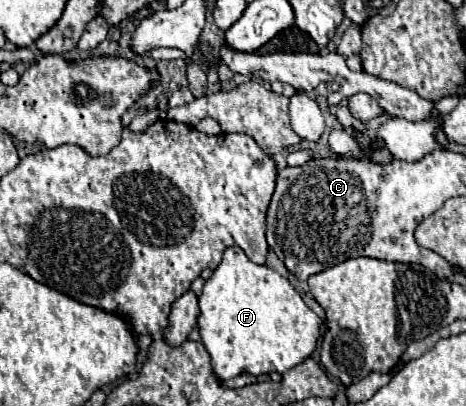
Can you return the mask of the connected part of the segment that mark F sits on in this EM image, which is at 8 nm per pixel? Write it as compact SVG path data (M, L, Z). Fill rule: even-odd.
M239 246L223 252L221 264L203 286L199 310L199 334L219 380L241 374L285 374L311 356L321 336L321 318L303 302L289 280L251 262Z

